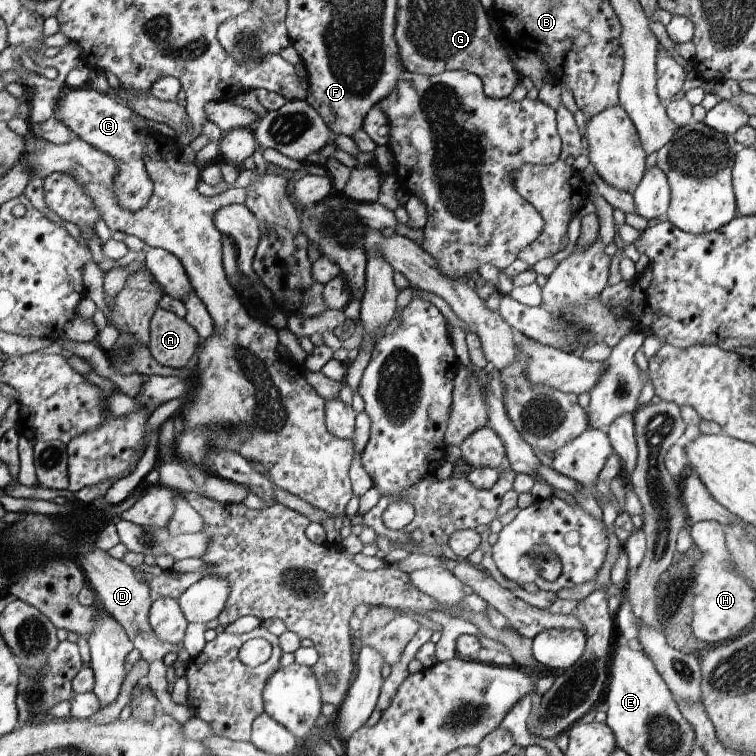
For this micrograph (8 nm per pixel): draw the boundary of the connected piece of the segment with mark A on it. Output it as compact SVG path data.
M156 309L149 323L149 351L154 360L174 370L184 368L202 343L201 336L175 313Z

